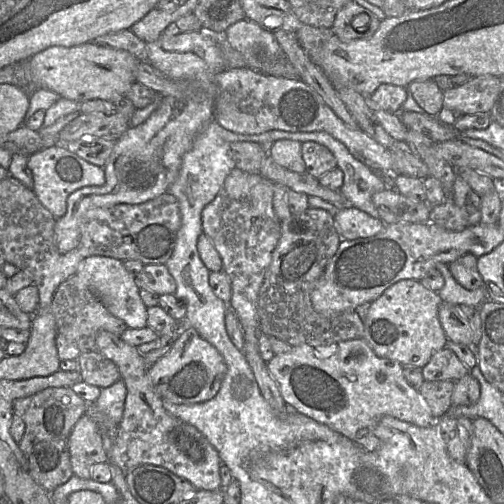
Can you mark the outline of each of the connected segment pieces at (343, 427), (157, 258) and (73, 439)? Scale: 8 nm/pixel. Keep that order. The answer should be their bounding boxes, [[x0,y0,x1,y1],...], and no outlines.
[[267,338,436,451],[81,192,180,265],[67,415,108,479]]

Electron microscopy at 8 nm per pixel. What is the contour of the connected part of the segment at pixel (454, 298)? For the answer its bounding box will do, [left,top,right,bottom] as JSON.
[435,263,487,307]

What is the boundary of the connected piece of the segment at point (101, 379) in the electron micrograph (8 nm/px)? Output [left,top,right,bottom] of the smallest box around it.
[76,351,121,388]

